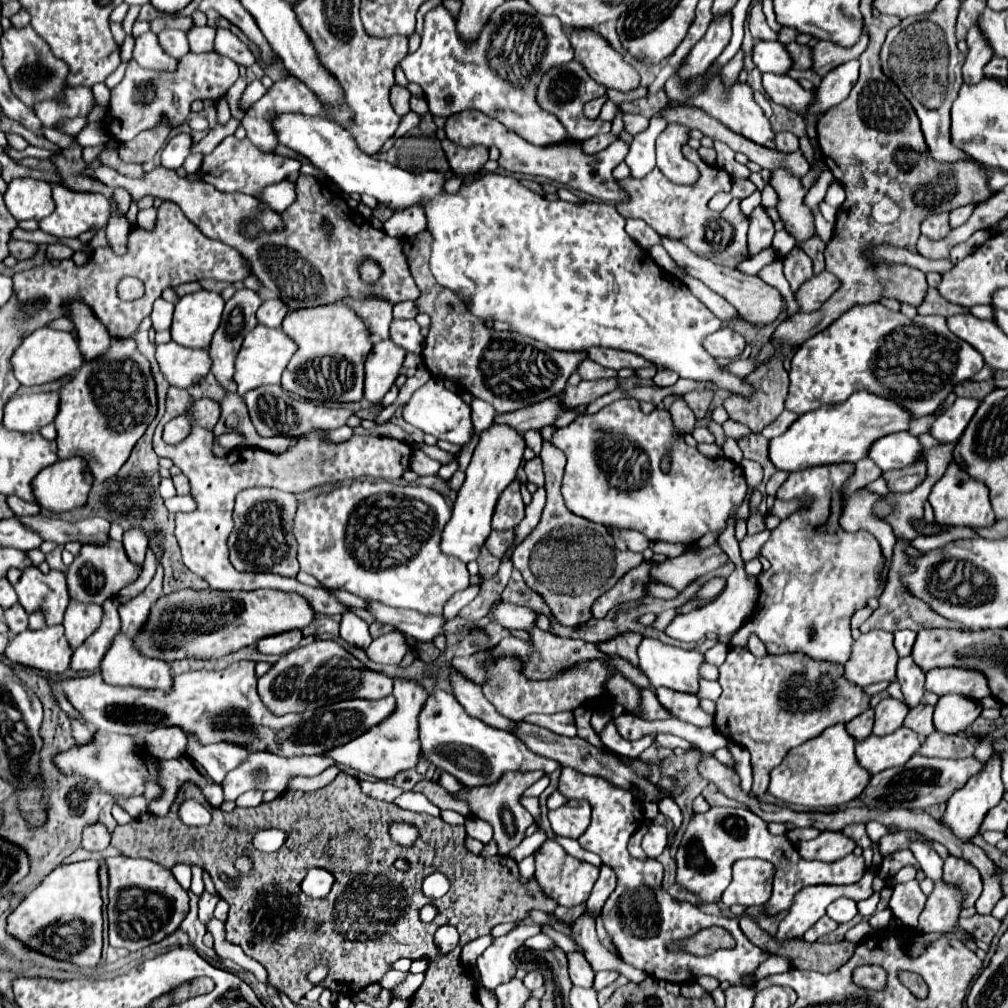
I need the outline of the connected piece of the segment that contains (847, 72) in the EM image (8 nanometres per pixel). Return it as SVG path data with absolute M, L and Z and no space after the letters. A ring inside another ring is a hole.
M852 59L848 63L842 63L840 67L832 69L824 81L820 83L820 87L816 89L816 105L812 107L812 111L828 111L830 107L838 105L840 101L844 101L850 93L850 89L854 87L856 79L858 79L858 69L860 69L860 63L858 59Z

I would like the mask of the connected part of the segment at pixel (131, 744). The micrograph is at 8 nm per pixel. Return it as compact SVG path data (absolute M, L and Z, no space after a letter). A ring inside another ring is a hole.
M96 733L90 743L74 745L58 755L54 755L54 765L64 775L82 775L98 785L106 795L114 801L132 795L144 795L146 781L158 783L160 775L160 761L148 751L144 739L132 735L116 735L116 733ZM144 751L144 757L142 757Z

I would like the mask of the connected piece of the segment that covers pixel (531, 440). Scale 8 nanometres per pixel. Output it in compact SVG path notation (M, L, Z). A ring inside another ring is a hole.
M537 429L529 430L524 434L524 438L525 438L527 447L533 450L536 456L539 456L542 449L542 444L543 444L543 440L540 435L540 430L537 430Z

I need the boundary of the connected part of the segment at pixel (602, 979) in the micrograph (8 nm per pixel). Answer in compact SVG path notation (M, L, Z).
M604 971L604 973L596 973L596 977L594 977L594 989L596 991L600 991L600 989L604 989L606 985L610 985L614 979L618 977L618 973L614 973L614 971Z

